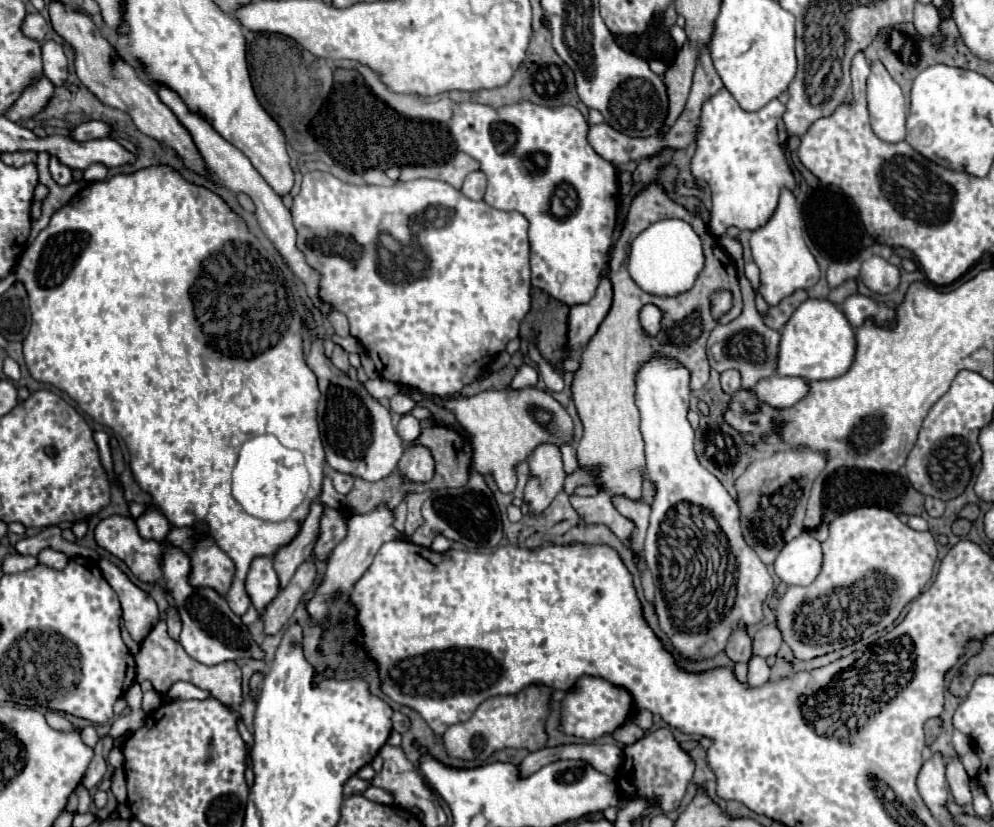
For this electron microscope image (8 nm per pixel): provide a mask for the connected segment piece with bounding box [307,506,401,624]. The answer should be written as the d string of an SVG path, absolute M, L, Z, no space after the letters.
M385 506L373 510L371 514L355 514L355 516L351 516L349 518L349 534L347 534L347 538L343 542L339 542L337 548L333 550L333 554L329 558L329 564L327 564L325 578L319 584L319 588L315 590L315 596L307 602L307 612L309 612L311 624L319 624L321 618L325 618L325 614L329 610L329 602L333 600L335 594L349 592L351 586L365 574L365 570L373 562L373 556L381 548L381 544L385 544L389 540L399 540L399 538L401 538L401 532L397 532L393 528L393 514Z

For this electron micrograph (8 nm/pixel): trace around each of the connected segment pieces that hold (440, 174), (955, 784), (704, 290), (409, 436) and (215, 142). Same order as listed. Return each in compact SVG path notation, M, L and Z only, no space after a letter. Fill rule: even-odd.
M457 152L443 166L403 166L399 180L417 180L417 178L433 178L451 184L453 188L461 188L465 176L473 170L479 170L477 160L473 160L465 152Z
M951 760L947 764L947 780L949 780L955 802L959 806L969 806L973 802L973 796L969 790L969 776L967 776L961 760Z
M663 148L657 156L647 156L645 160L641 160L633 172L633 180L635 182L641 182L643 184L643 190L633 198L631 206L629 206L629 212L627 212L627 218L625 218L625 226L621 230L621 236L619 240L615 242L613 246L613 252L611 252L611 262L609 262L609 280L613 284L613 306L609 310L609 314L605 316L605 320L601 322L597 334L589 340L589 344L583 348L581 352L581 364L579 364L579 370L575 372L573 376L573 384L571 384L571 394L573 394L573 402L577 406L577 412L579 412L579 418L583 422L583 438L581 442L577 444L577 462L581 468L587 468L587 470L593 470L597 468L597 474L595 474L595 484L597 484L597 494L595 496L589 496L589 498L571 498L571 504L573 508L577 508L577 514L579 516L585 516L585 520L589 520L589 524L605 524L615 536L621 536L621 540L625 540L625 536L631 536L633 530L635 530L635 522L631 518L625 518L623 514L617 512L617 508L613 506L613 496L625 496L629 500L639 500L641 498L641 486L643 486L643 480L645 480L645 454L643 454L643 438L641 438L641 432L639 432L639 410L635 406L635 380L637 380L637 372L643 364L647 364L651 358L655 356L665 356L669 360L677 360L681 366L689 368L689 374L691 374L691 390L699 390L703 384L707 384L709 380L709 364L707 364L707 354L705 354L705 344L707 344L707 338L711 334L711 330L717 326L717 324L723 324L723 322L731 322L733 318L737 318L741 314L741 308L743 308L743 300L741 300L741 290L739 290L739 280L737 280L737 268L735 268L735 262L731 260L731 256L717 244L717 240L709 234L705 222L697 216L697 214L691 214L689 210L685 210L683 206L675 204L663 190L663 186L659 184L659 170L663 166L667 166L673 158L675 150L673 148ZM663 218L681 218L685 222L689 222L693 226L693 230L697 232L697 236L701 238L703 242L703 254L705 254L705 266L695 282L695 286L689 290L689 292L683 292L683 294L677 294L677 296L653 296L653 294L647 294L643 292L635 282L633 278L629 276L627 272L627 256L629 256L629 248L631 248L631 242L637 238L639 232L643 232L649 224L657 222L657 220L663 220ZM715 292L731 292L733 294L733 308L715 318L711 314L711 294ZM645 304L655 304L657 308L661 308L661 332L657 332L655 336L647 334L645 328L641 328L641 322L639 322L639 312Z
M405 414L405 416L399 420L399 424L397 424L397 432L399 432L399 436L401 436L405 442L413 442L413 440L419 436L419 432L421 432L419 420L413 418L413 416L409 416L409 414Z
M153 84L153 88L155 88L157 96L161 96L161 102L169 104L169 108L173 108L173 114L181 120L181 124L185 124L185 128L189 128L189 134L193 136L193 142L197 144L197 150L201 152L207 168L223 182L223 186L227 186L233 192L245 192L253 198L253 202L257 206L255 216L257 216L257 222L259 222L263 234L271 240L275 250L283 256L289 270L305 284L305 290L307 290L311 302L315 304L315 308L325 316L329 312L333 312L333 308L329 308L329 304L321 304L321 300L317 300L317 272L313 272L313 268L309 268L309 264L305 264L305 256L301 256L301 250L297 248L297 230L293 228L293 216L283 206L283 200L273 192L273 188L253 168L249 158L239 148L229 144L219 132L209 128L209 122L203 116L197 116L197 112L189 112L189 108L185 108L185 100L181 100L181 96L177 96L177 92L169 92L169 88L157 88L157 84Z

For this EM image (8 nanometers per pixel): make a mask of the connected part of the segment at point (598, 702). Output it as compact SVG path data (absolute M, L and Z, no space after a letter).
M583 676L577 680L575 688L565 696L563 700L563 722L561 730L565 734L573 734L579 738L585 738L587 742L599 738L601 734L611 734L615 728L619 728L629 712L633 710L633 698L625 688L613 686L603 678L591 678Z

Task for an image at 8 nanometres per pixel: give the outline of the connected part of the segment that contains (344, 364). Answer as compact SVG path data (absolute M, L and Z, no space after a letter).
M335 346L333 356L331 356L331 362L333 362L341 372L347 374L347 370L349 370L349 360L347 360L347 352L345 352L341 346Z

